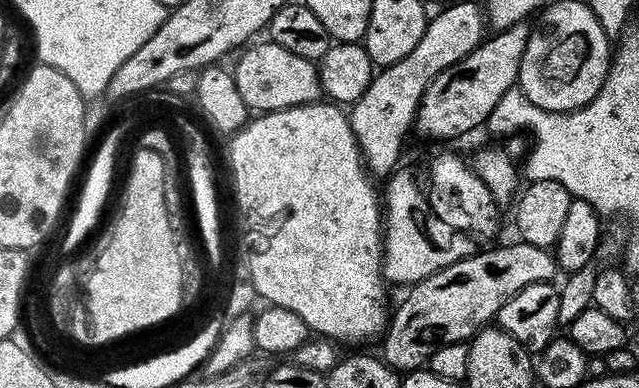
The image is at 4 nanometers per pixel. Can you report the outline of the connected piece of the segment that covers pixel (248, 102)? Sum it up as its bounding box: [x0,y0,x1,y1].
[232,40,323,112]

